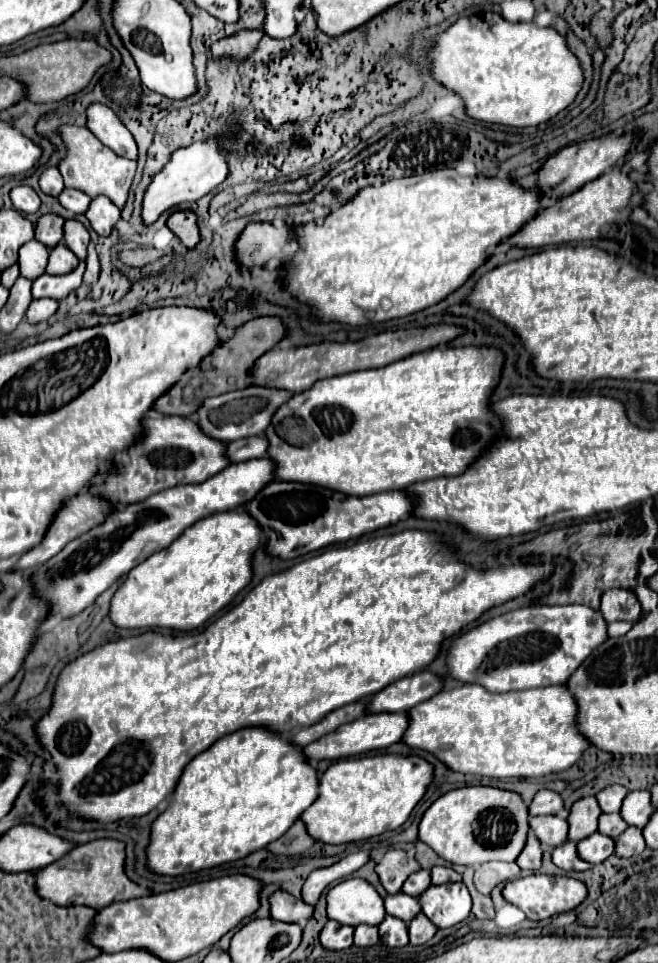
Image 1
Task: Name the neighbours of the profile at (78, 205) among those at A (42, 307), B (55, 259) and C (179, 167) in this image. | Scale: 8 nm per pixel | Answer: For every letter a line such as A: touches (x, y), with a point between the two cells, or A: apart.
A: apart
B: apart
C: apart

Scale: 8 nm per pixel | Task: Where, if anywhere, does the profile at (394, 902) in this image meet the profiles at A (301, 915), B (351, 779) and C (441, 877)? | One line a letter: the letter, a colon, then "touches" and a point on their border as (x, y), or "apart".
A: apart
B: apart
C: apart

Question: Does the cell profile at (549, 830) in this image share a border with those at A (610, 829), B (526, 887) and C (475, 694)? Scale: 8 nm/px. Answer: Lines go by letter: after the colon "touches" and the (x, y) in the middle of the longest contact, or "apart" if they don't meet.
A: apart
B: apart
C: apart

